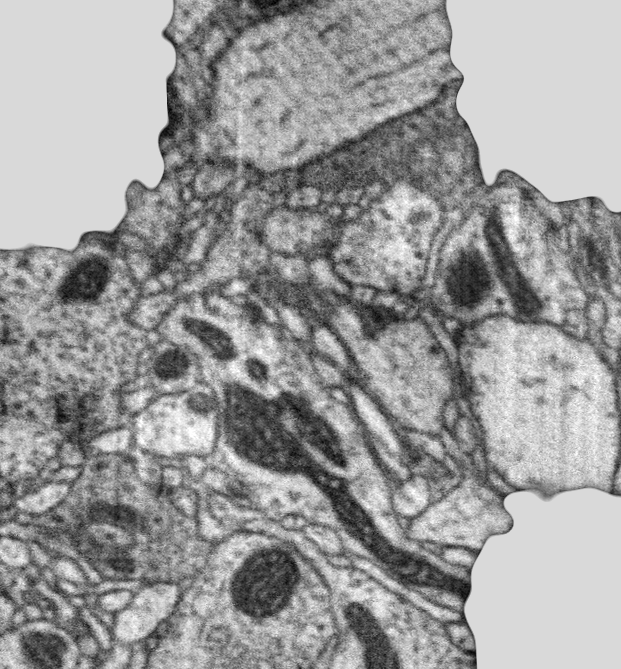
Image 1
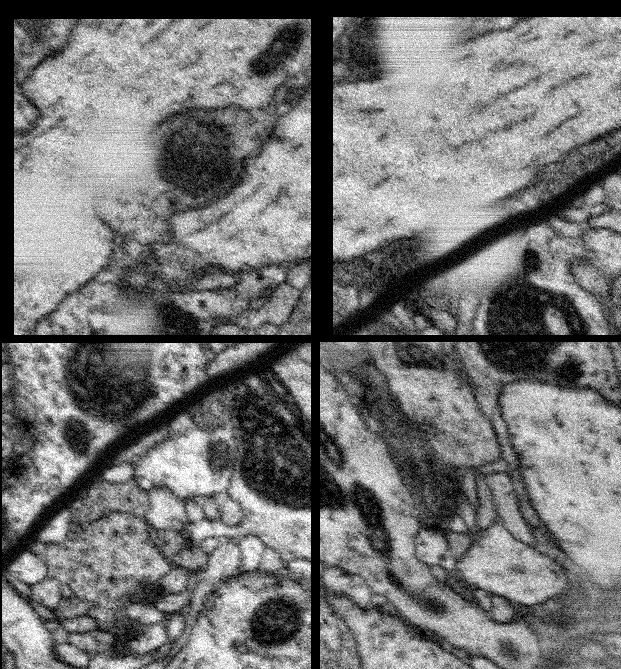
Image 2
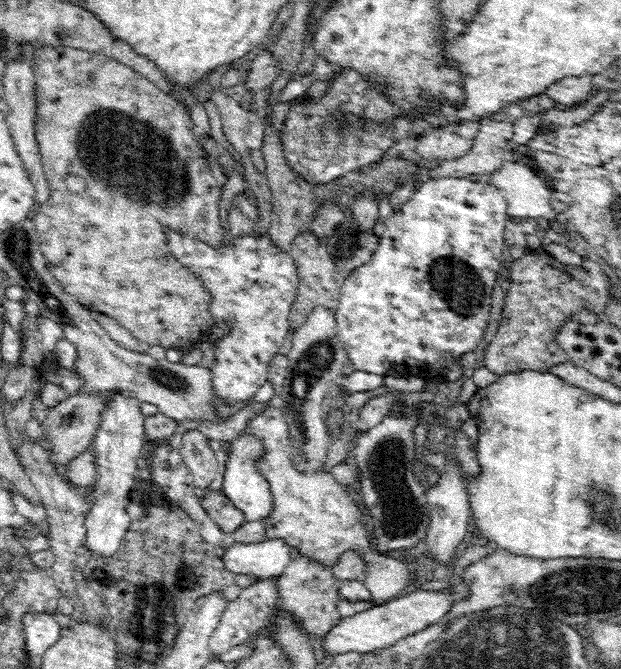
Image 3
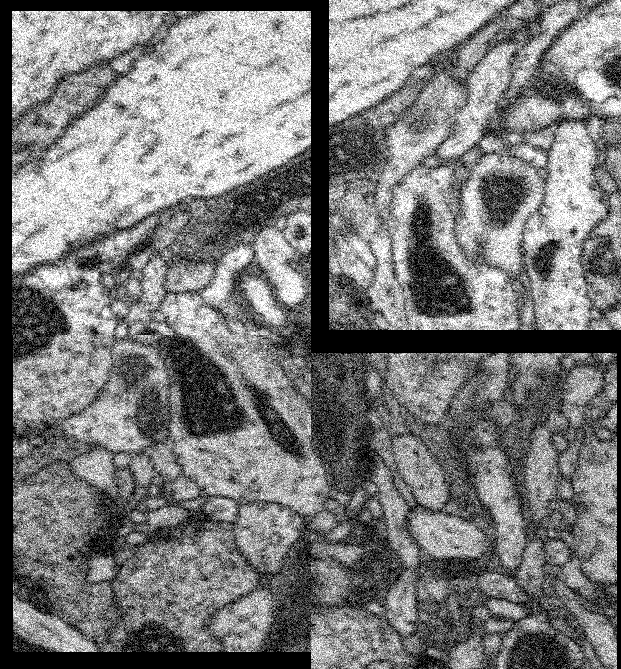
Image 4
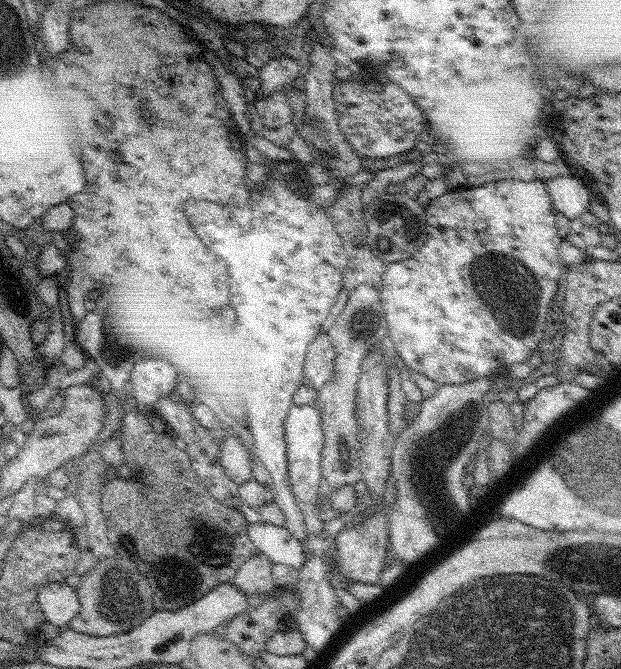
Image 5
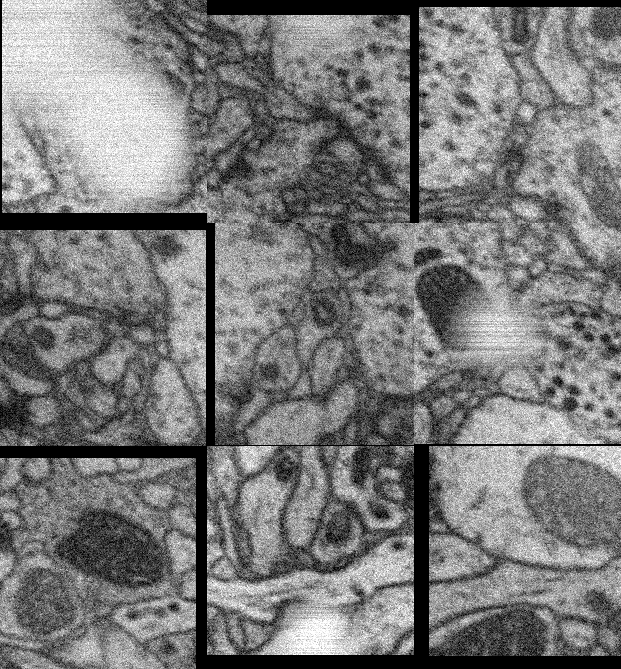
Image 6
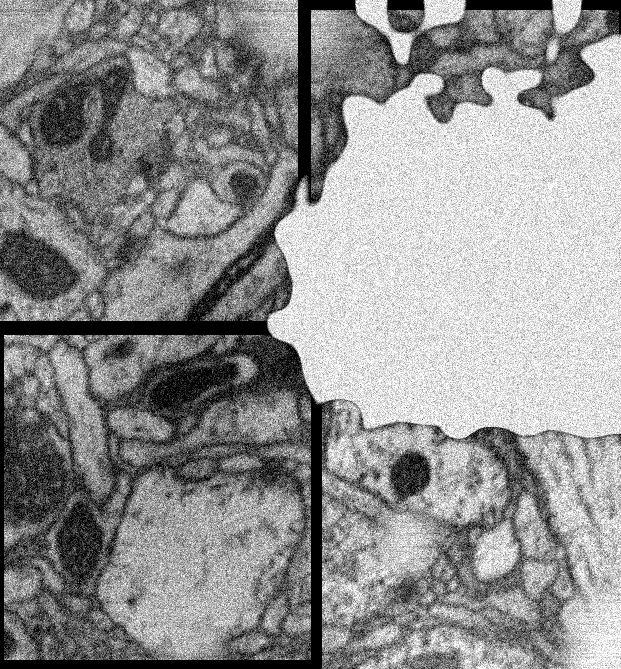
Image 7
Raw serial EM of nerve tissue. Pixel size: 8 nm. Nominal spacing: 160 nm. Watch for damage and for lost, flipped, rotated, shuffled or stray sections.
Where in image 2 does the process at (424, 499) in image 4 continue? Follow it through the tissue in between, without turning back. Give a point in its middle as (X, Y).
(503, 488)

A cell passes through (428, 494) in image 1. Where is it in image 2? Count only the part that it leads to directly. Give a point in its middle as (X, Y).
(433, 548)

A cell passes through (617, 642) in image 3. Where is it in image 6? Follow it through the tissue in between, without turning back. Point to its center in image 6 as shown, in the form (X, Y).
(581, 634)

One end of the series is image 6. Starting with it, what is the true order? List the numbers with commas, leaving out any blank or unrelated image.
6, 5, 3, 7, 1, 2, 4

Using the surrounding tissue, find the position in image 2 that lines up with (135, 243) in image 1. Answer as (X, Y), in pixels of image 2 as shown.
(224, 322)

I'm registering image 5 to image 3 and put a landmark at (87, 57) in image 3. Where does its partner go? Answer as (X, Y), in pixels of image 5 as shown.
(111, 16)

